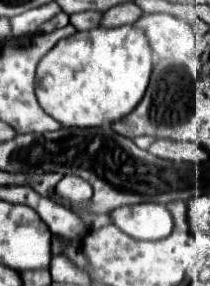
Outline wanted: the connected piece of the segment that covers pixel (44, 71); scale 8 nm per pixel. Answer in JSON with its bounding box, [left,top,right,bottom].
[36,25,154,127]

